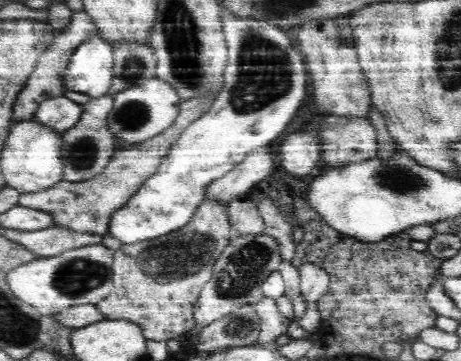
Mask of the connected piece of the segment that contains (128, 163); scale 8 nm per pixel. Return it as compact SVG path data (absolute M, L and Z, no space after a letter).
M201 97L200 100L181 101L178 116L172 125L164 132L132 146L124 146L115 151L102 172L94 178L80 182L60 181L50 189L33 193L22 193L19 206L40 210L50 215L54 226L66 229L72 233L86 233L103 237L109 233L112 217L118 209L122 209L126 202L140 189L140 186L150 178L162 164L170 152L170 146L178 140L191 122L198 120L207 110L210 110L215 97Z

